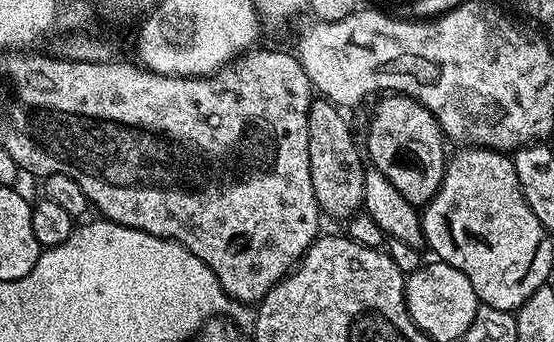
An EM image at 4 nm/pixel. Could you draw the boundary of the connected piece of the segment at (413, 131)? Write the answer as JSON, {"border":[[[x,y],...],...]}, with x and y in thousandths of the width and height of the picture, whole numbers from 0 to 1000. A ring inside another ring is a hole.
{"border":[[[697,275],[684,292],[690,295],[677,310],[661,374],[659,453],[682,512],[700,520],[740,596],[767,602],[791,564],[805,506],[809,421],[798,395],[798,371],[745,281]]]}

